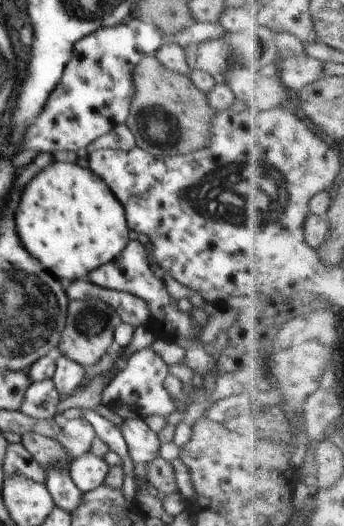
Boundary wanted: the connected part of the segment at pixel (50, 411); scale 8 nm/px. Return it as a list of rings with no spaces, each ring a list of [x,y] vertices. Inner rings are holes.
[[[52,379],[31,383],[20,411],[39,421],[55,419],[61,397]]]

